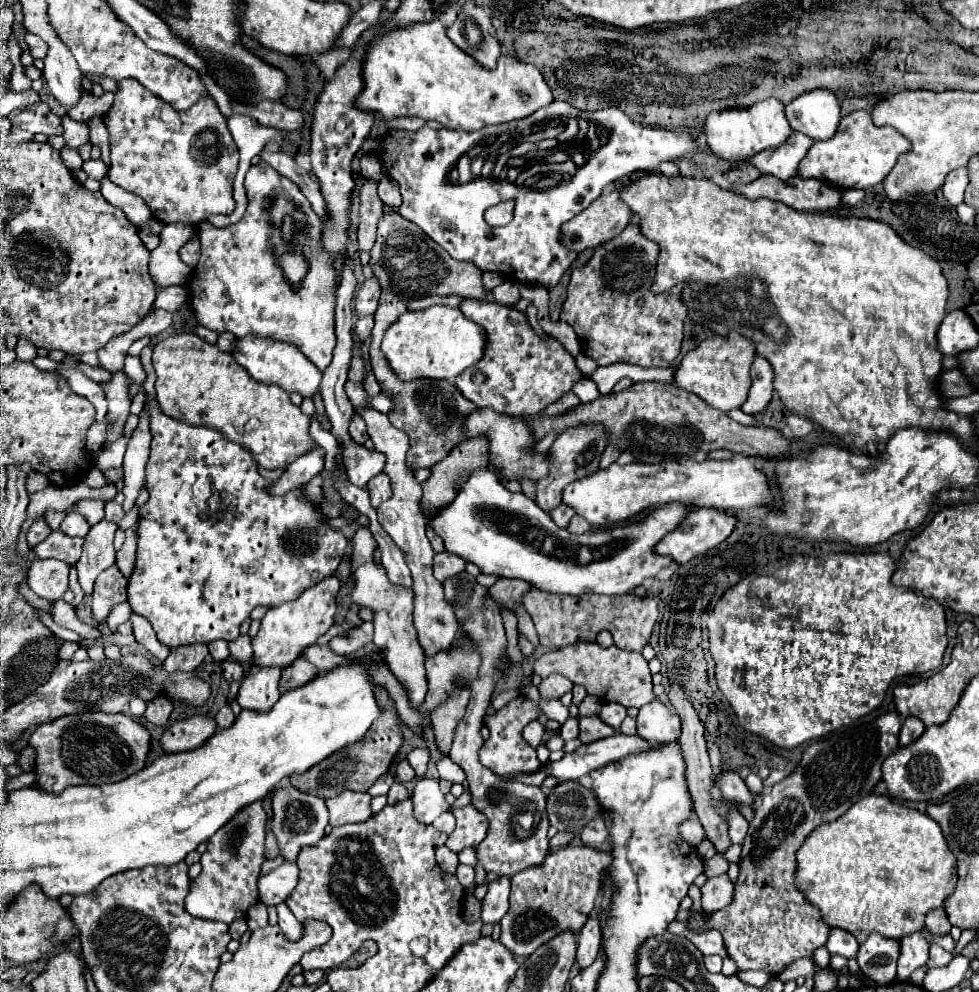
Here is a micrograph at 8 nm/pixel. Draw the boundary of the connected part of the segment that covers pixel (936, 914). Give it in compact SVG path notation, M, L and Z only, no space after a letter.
M936 908L936 910L928 912L928 916L926 916L926 928L932 934L948 934L950 928L952 928L952 924L948 922L946 910L944 908Z

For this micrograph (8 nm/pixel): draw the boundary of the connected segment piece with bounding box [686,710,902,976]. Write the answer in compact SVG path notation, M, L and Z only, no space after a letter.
M888 712L878 716L870 724L854 722L850 726L844 726L830 736L810 744L802 760L798 762L798 768L782 782L778 782L772 790L768 790L762 798L762 804L756 808L754 818L750 820L750 830L742 844L742 856L740 856L740 876L734 886L734 900L730 906L718 912L690 912L690 918L686 920L688 928L694 932L704 930L718 930L724 938L724 946L728 950L728 956L736 962L738 970L764 970L772 976L778 976L784 972L784 968L800 958L812 958L814 950L820 946L826 946L830 926L820 918L820 912L812 908L804 900L804 896L794 886L794 872L796 872L796 850L802 846L804 838L818 828L824 822L832 822L838 816L842 816L852 804L856 804L860 798L872 792L872 788L880 782L880 766L892 750L898 746L898 734L902 728L902 720L898 712Z

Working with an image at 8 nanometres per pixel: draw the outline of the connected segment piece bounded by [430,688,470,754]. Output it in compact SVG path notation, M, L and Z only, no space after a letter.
M458 690L456 694L452 694L452 698L448 698L448 702L440 704L432 714L430 714L430 722L436 734L436 742L440 746L442 752L448 754L452 738L454 738L454 728L458 724L458 720L464 716L466 712L466 704L468 704L468 694L470 690Z

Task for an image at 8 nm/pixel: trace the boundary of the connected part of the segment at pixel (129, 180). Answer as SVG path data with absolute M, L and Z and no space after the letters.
M124 78L118 82L116 100L104 116L104 124L110 136L110 180L120 188L140 196L156 220L164 224L188 222L196 226L214 214L230 214L234 210L232 182L238 170L238 148L234 146L226 118L210 94L200 98L192 108L178 112L162 98L156 98L156 94L152 94L140 82Z

